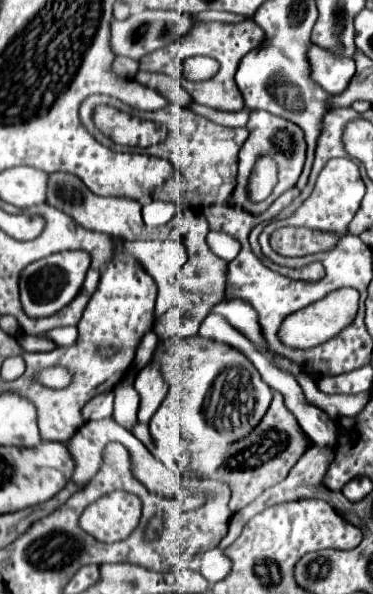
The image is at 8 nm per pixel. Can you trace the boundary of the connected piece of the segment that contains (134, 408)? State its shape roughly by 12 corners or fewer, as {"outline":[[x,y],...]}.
{"outline":[[131,381],[115,387],[113,419],[131,429],[137,421],[139,393]]}

